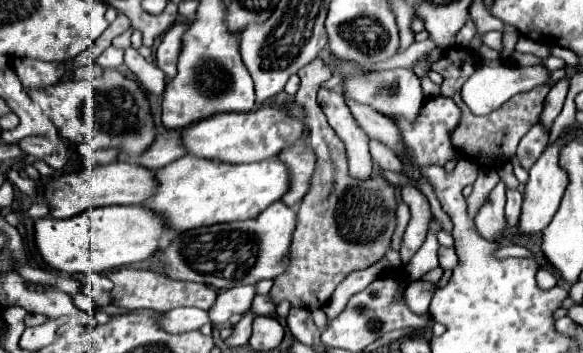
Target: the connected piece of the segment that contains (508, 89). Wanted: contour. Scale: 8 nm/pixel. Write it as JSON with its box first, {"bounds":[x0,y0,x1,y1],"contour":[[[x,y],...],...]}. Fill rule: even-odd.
{"bounds":[463,60,551,114],"contour":[[[481,60],[479,68],[463,84],[463,100],[473,114],[489,114],[495,108],[503,106],[511,96],[525,92],[525,90],[531,90],[531,88],[541,86],[541,84],[549,84],[549,78],[551,78],[551,72],[543,64],[521,68],[521,66],[509,66],[501,60],[493,60],[493,62]]]}

